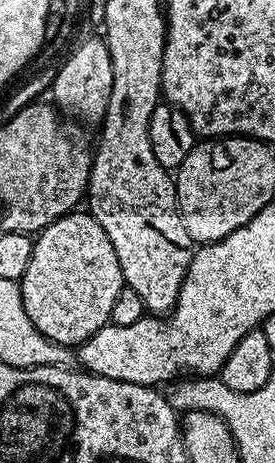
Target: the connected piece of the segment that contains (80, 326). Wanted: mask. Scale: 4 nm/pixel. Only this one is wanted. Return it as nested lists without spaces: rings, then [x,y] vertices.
[[[84,209],[58,217],[41,229],[32,245],[30,265],[26,265],[26,273],[22,273],[18,282],[26,317],[34,321],[38,333],[69,349],[79,348],[91,335],[98,333],[98,329],[109,326],[114,301],[126,286],[118,265],[118,253],[114,253],[114,245],[110,245],[106,229],[102,229],[102,225],[98,225],[93,215]]]

